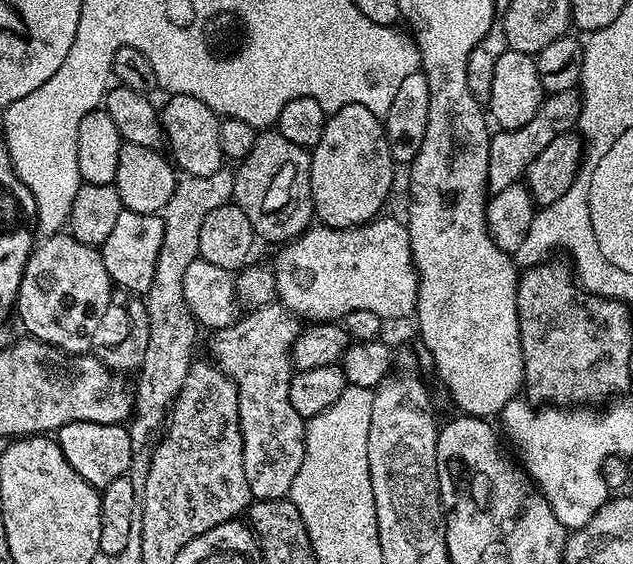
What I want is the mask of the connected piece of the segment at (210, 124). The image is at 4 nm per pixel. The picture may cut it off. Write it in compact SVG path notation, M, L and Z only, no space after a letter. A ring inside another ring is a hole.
M172 94L166 100L168 102L161 106L161 133L172 163L187 176L213 176L213 172L224 169L220 115L188 94Z

